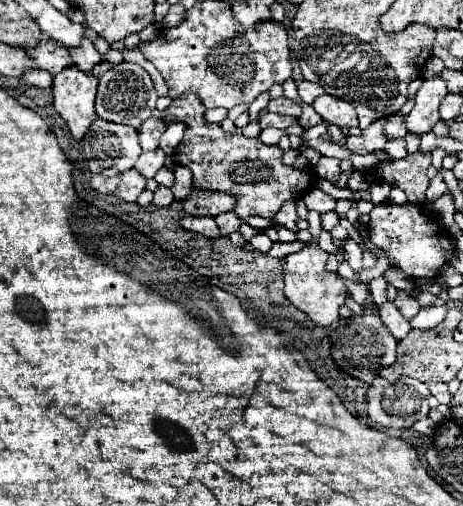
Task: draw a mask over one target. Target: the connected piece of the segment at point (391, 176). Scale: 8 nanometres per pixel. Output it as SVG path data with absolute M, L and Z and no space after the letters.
M375 150L373 156L379 160L377 166L369 170L373 182L387 182L401 188L411 204L421 204L425 200L425 190L429 186L427 168L431 166L431 152L417 150L401 160L389 158L385 150Z

